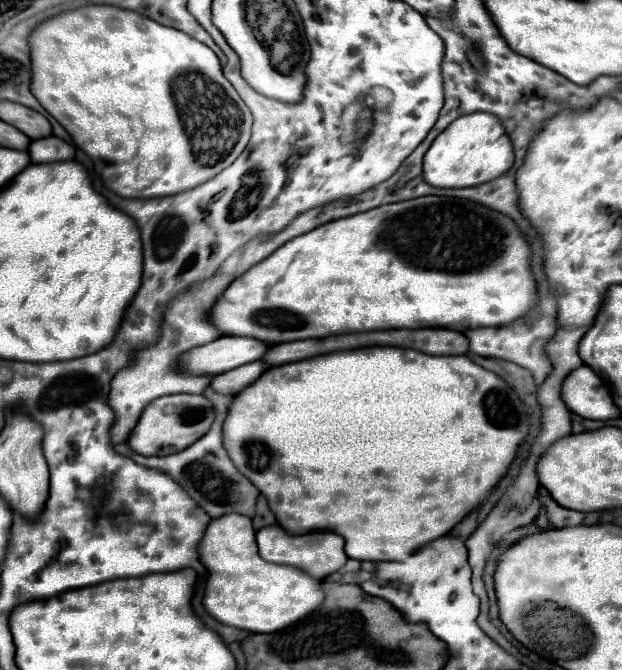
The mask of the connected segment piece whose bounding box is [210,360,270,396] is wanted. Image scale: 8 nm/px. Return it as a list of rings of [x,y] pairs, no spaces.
[[[258,360],[254,364],[244,364],[242,368],[234,368],[230,372],[214,376],[214,380],[210,382],[210,386],[216,392],[236,396],[238,392],[242,392],[244,388],[248,388],[250,384],[254,384],[262,376],[262,372],[266,372],[268,368],[270,368],[270,364],[266,364],[262,360]]]

